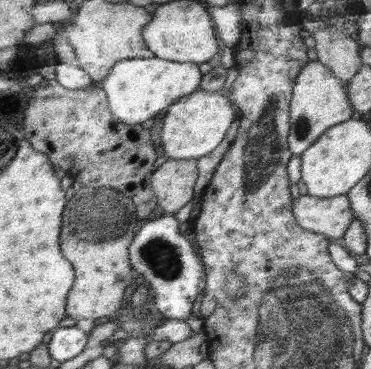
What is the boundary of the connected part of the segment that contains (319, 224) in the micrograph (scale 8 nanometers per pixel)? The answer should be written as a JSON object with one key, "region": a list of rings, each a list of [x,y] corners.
{"region":[[[302,195],[292,201],[291,210],[306,230],[333,240],[343,237],[355,218],[346,195],[328,198]]]}

